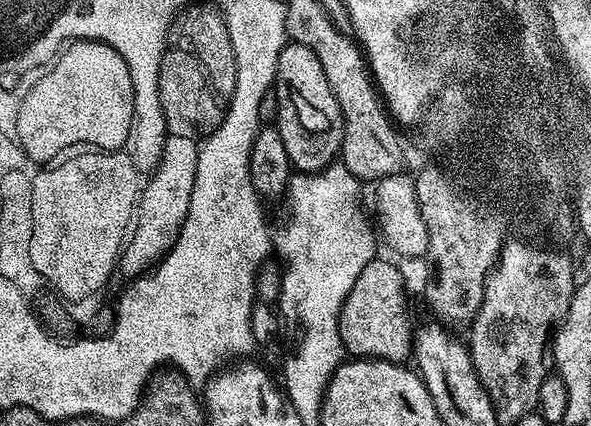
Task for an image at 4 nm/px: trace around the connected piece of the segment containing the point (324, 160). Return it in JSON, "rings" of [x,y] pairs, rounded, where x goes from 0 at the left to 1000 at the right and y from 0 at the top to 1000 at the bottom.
{"rings":[[[492,99],[474,124],[467,155],[462,200],[462,225],[472,239],[472,284],[469,300],[475,310],[475,329],[482,329],[482,357],[489,357],[489,376],[501,401],[525,413],[553,397],[575,369],[580,350],[580,263],[574,251],[563,207],[557,207],[557,188],[550,188],[550,160],[523,113]]]}

